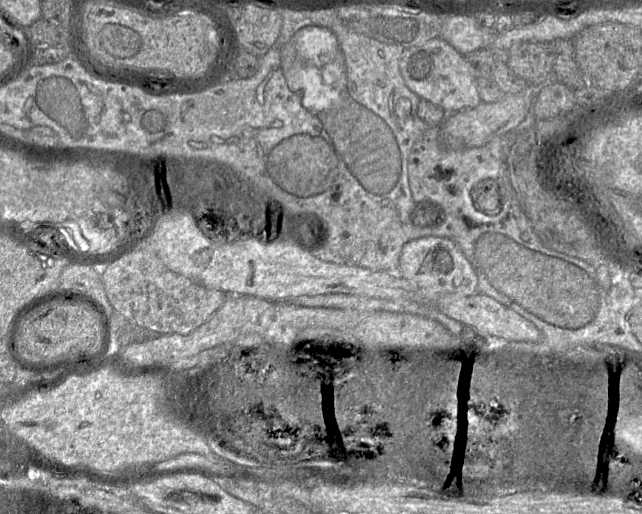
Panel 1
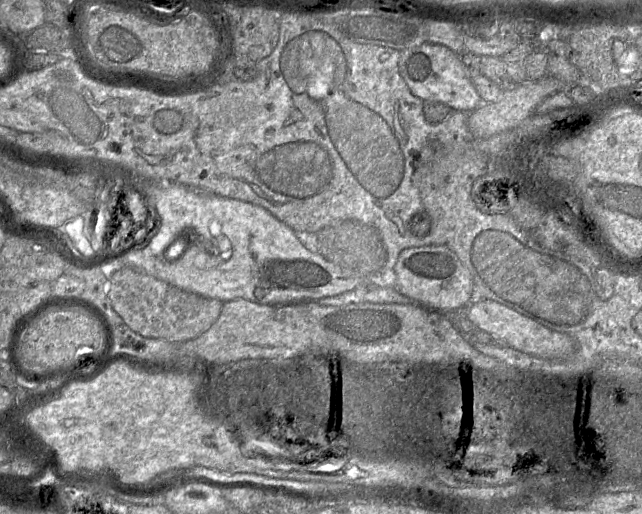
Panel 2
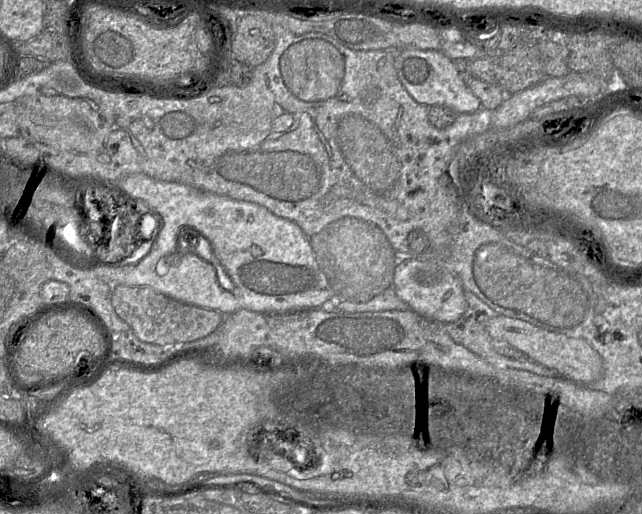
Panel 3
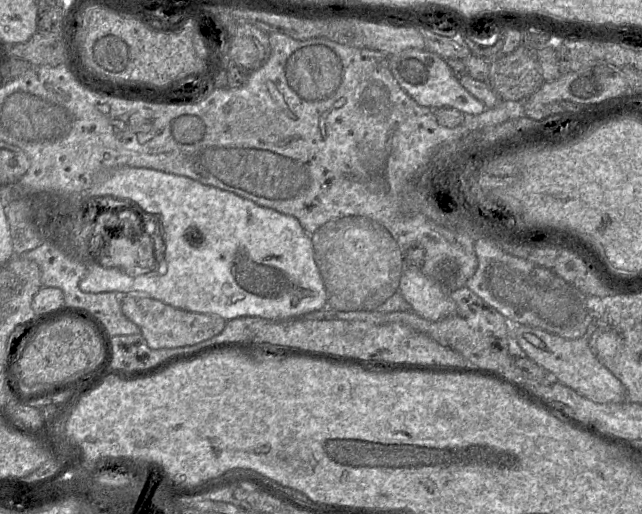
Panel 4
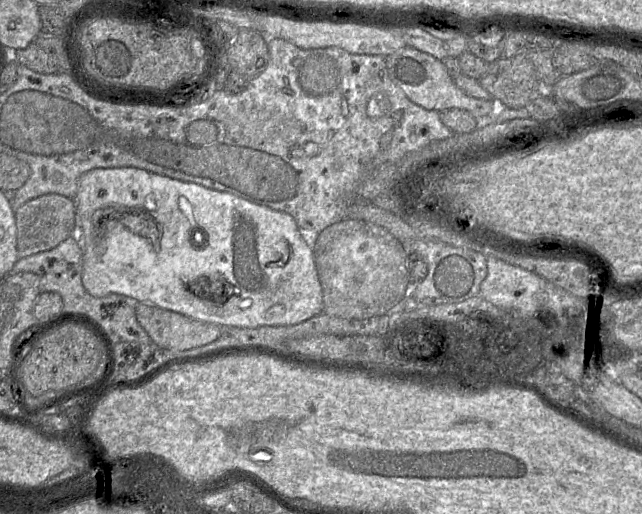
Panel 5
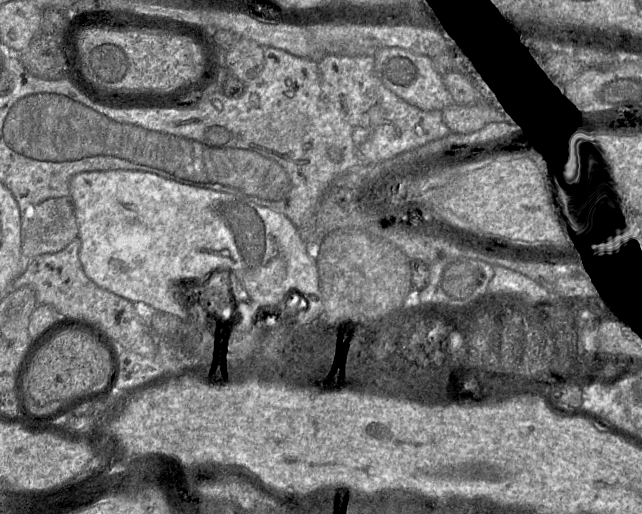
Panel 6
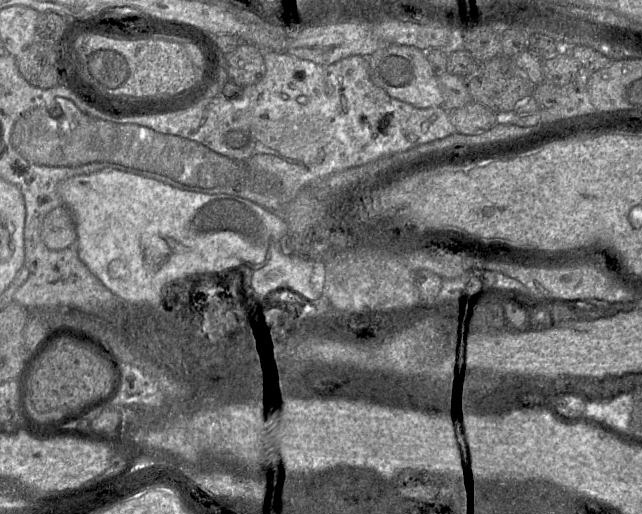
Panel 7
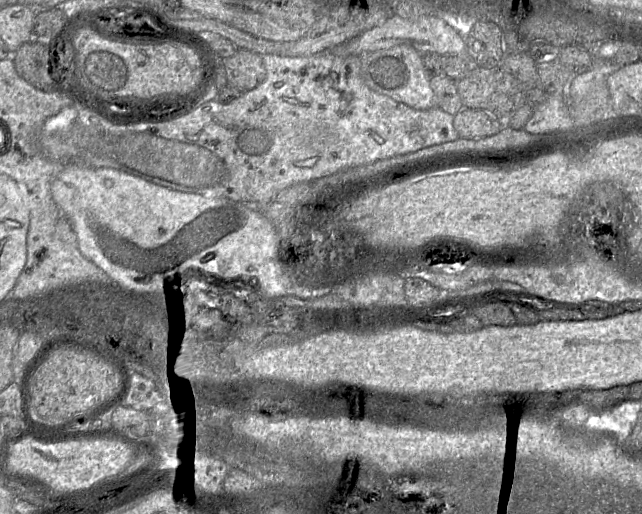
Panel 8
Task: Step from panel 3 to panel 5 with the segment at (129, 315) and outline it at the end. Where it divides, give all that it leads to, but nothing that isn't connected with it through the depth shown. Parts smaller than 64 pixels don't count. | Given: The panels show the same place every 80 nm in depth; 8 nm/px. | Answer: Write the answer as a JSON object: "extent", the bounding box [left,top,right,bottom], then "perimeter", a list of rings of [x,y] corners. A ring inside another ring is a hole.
{"extent":[135,303,222,350],"perimeter":[[[139,303],[135,313],[153,343],[161,348],[190,350],[212,343],[222,333],[221,325],[204,323],[151,304]]]}

